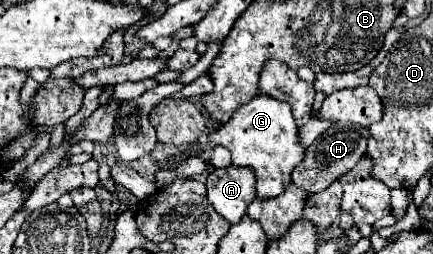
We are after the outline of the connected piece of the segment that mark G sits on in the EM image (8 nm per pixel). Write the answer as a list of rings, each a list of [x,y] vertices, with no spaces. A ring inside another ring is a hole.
[[[258,94],[246,106],[240,106],[224,126],[208,134],[208,142],[228,148],[232,152],[234,166],[246,166],[256,174],[258,198],[282,194],[284,186],[292,182],[292,170],[304,158],[304,148],[298,144],[298,126],[290,104],[270,98],[268,94]]]

